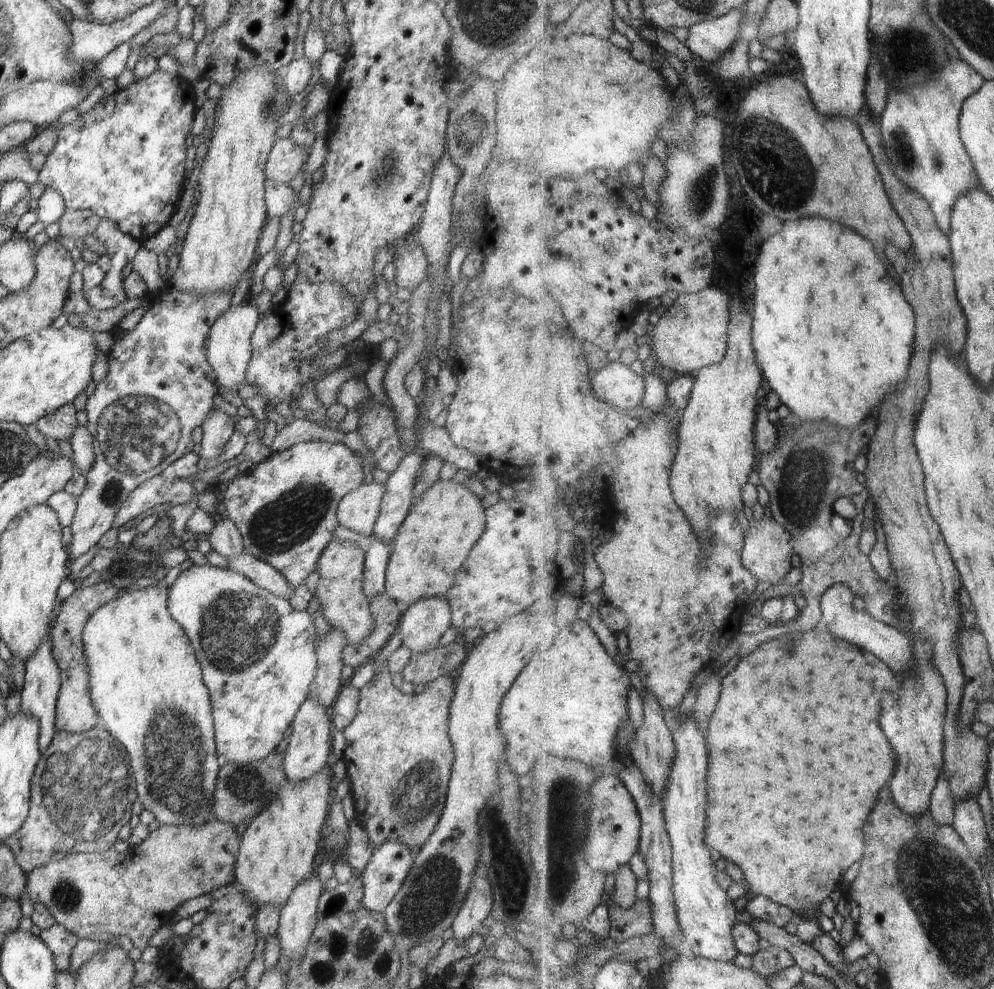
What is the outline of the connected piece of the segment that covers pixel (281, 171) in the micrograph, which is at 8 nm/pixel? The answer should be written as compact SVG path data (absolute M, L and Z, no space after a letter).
M291 138L278 139L270 151L264 174L268 181L288 184L298 171L302 171L308 157Z

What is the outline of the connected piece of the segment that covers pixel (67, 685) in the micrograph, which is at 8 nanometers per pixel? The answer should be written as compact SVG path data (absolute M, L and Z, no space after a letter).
M103 581L97 585L92 585L86 588L82 588L77 585L72 595L61 602L61 610L57 614L57 617L55 618L49 632L53 644L53 659L58 665L61 676L61 687L55 704L55 725L57 731L64 729L67 733L81 733L98 726L100 723L96 709L92 706L92 699L88 688L89 676L87 671L87 662L85 659L85 647L82 640L82 633L84 632L85 622L88 620L88 617L97 608L100 608L100 605L106 604L108 601L115 599L120 593L123 593L126 590L129 589L114 587L108 581Z

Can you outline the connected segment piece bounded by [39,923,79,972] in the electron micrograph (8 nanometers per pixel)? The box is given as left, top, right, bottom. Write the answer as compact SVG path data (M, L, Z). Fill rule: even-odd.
M54 923L50 928L42 929L39 937L52 951L53 961L58 972L69 971L70 955L79 938L75 934L68 932L68 929L64 928L60 923Z

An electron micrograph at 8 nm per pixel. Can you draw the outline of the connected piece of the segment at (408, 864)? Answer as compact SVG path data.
M386 841L382 846L373 850L371 859L365 869L359 873L363 882L363 905L375 913L383 913L392 902L396 893L402 888L408 872L411 871L414 855L418 848L412 849L406 843Z

